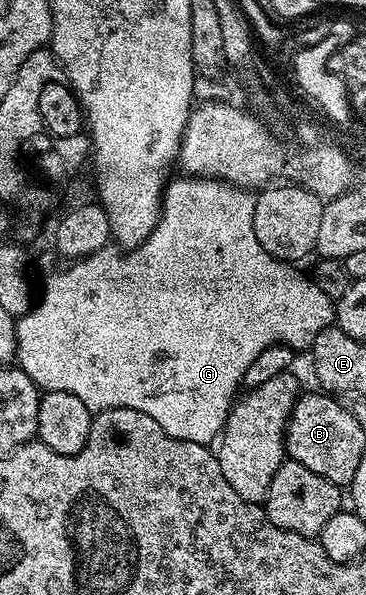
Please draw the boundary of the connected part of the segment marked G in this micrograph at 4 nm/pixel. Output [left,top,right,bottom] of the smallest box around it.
[16,178,336,445]

